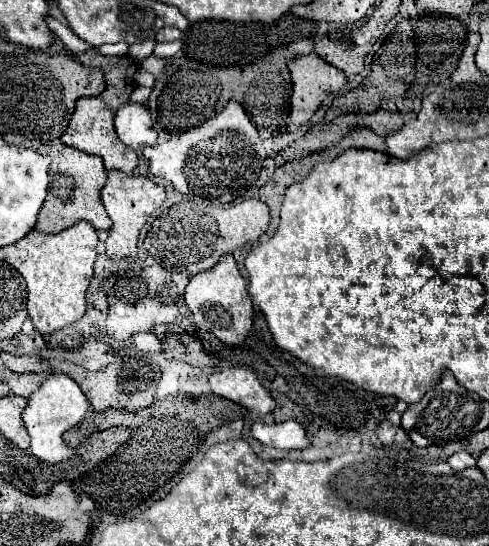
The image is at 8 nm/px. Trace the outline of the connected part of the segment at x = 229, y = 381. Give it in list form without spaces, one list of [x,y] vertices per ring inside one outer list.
[[[229,368],[223,372],[213,372],[209,376],[209,384],[213,394],[259,414],[269,414],[275,408],[275,400],[261,386],[257,374],[249,368]]]

